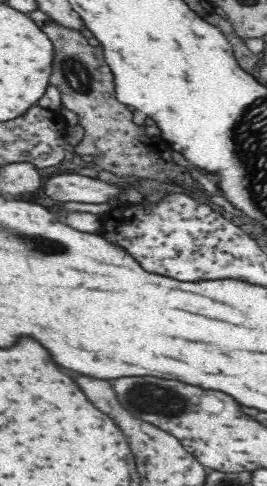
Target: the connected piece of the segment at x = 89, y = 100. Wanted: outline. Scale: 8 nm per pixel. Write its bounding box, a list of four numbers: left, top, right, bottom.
[42,22,202,190]

